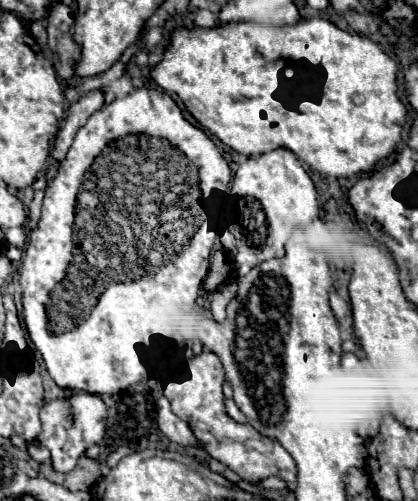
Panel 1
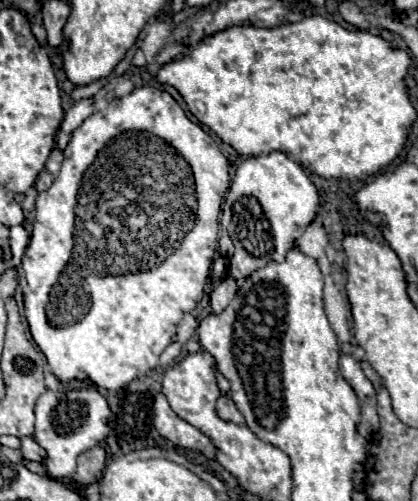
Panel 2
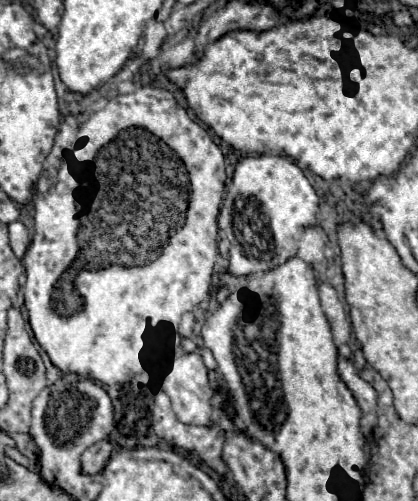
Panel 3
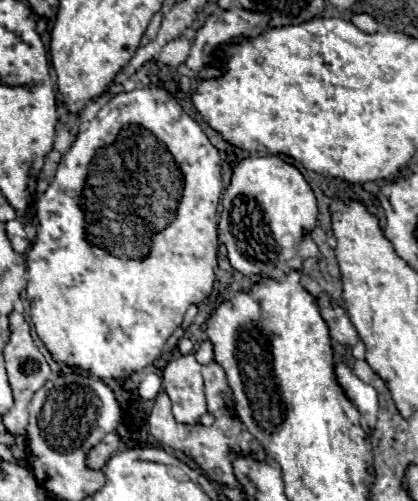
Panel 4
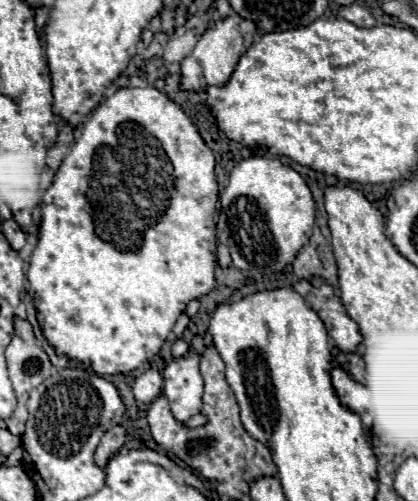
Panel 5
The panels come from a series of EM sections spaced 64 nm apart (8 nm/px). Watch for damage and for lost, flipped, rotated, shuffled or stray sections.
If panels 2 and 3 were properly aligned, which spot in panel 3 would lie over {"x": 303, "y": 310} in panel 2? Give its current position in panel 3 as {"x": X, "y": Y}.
{"x": 303, "y": 310}

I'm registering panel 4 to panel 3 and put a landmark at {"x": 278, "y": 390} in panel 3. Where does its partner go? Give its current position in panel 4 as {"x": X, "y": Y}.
{"x": 278, "y": 390}

